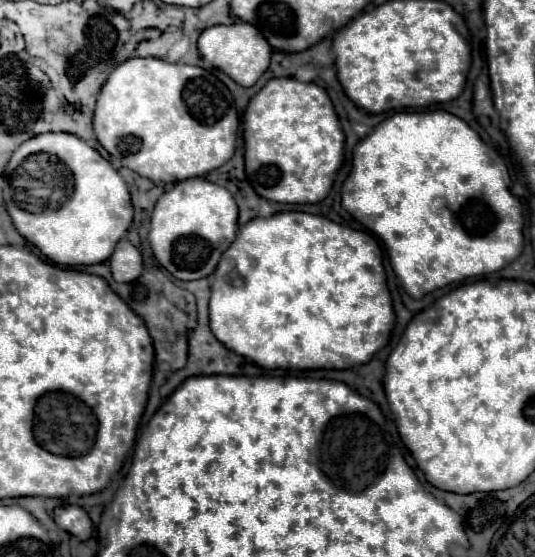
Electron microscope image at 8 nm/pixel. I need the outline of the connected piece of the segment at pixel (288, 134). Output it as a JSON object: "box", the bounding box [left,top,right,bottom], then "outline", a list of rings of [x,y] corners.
{"box":[243,78,345,204],"outline":[[[271,78],[251,100],[243,116],[245,138],[245,174],[255,192],[281,204],[321,202],[333,186],[335,174],[345,162],[345,134],[327,92],[317,84],[305,84],[295,78]]]}

